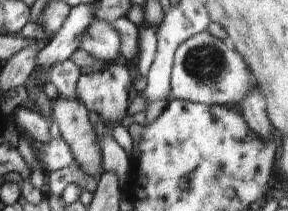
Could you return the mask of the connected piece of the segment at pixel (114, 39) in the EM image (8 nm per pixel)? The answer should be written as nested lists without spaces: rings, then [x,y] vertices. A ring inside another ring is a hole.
[[[94,19],[86,34],[80,39],[80,48],[95,60],[111,63],[120,59],[123,39],[113,23]]]

